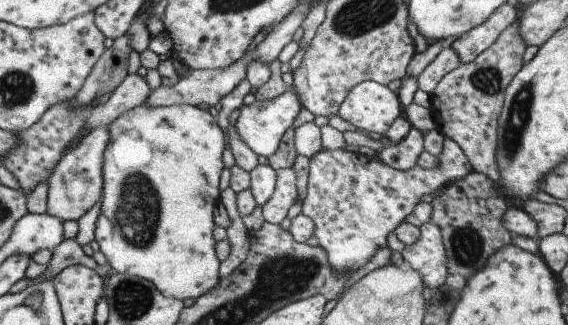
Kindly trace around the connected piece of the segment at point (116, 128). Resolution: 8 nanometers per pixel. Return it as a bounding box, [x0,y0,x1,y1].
[94,104,226,301]

